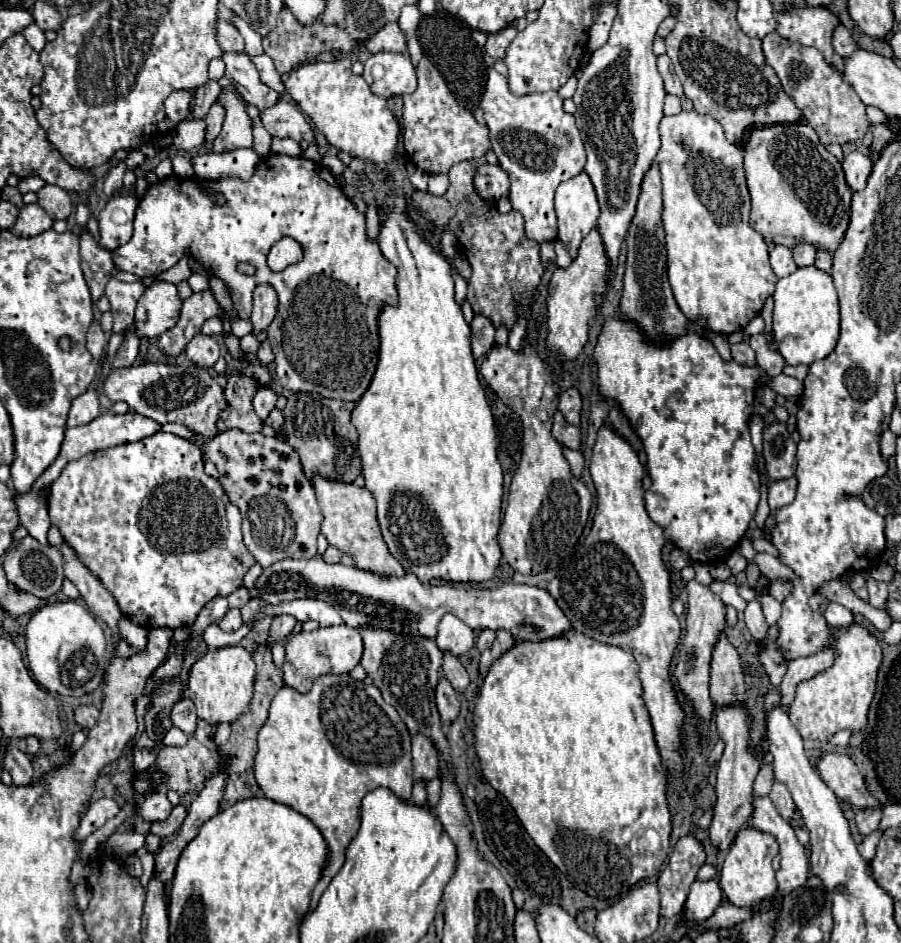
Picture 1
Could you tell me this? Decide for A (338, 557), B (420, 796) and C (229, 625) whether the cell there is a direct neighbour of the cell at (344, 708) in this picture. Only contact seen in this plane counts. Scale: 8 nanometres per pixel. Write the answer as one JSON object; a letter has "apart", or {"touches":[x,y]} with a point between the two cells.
{"A":"apart","B":{"touches":[411,790]},"C":"apart"}

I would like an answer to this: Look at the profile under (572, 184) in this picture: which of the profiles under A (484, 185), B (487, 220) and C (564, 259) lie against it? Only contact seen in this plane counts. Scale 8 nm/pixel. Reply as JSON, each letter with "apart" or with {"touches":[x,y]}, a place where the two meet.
{"A":"apart","B":"apart","C":{"touches":[566,247]}}

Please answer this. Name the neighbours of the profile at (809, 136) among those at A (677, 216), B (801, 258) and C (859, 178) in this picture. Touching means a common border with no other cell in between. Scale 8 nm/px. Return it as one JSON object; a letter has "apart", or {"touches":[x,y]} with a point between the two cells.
{"A":{"touches":[750,200]},"B":{"touches":[805,242]},"C":{"touches":[844,177]}}

